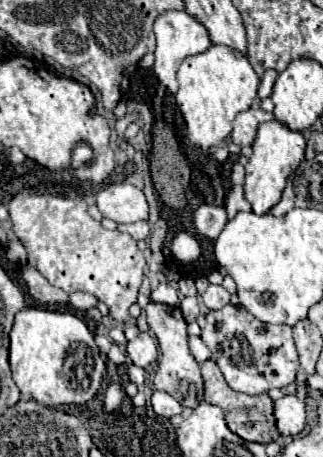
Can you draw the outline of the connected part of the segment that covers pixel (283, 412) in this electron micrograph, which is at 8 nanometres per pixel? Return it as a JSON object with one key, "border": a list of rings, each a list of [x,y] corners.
{"border":[[[282,396],[274,402],[274,418],[282,436],[298,436],[306,426],[306,406],[298,396]]]}

